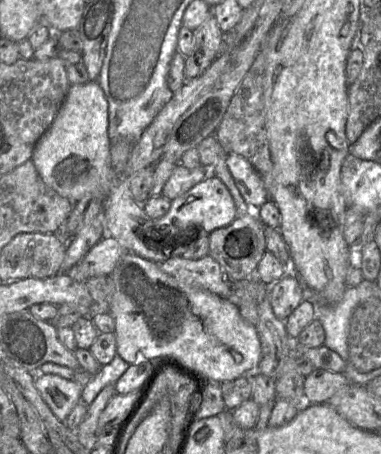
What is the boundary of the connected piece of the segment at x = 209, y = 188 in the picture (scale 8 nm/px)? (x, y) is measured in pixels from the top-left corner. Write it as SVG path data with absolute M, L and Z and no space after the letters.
M87 81L84 84L70 85L53 123L36 143L31 159L43 182L60 196L72 202L85 195L102 196L105 229L127 252L161 263L169 258L182 256L198 236L199 232L191 232L192 228L209 234L215 229L228 226L236 218L236 207L229 190L211 172L187 192L171 200L170 209L164 216L150 218L132 198L128 183L119 182L119 175L112 167L110 146L107 99L98 81Z

